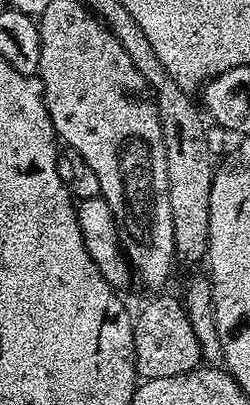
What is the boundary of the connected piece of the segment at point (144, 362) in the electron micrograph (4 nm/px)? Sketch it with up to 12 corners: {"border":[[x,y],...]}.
{"border":[[163,294],[133,319],[140,380],[203,358],[187,308]]}

